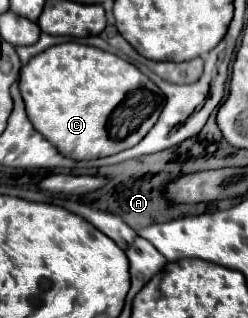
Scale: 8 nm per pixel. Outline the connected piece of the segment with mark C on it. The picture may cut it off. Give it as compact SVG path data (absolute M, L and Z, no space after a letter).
M77 42L51 46L33 56L21 68L19 92L35 130L45 136L45 140L55 144L63 156L69 154L73 160L103 158L135 146L157 122L165 100L163 92L127 60L93 46L81 46Z

